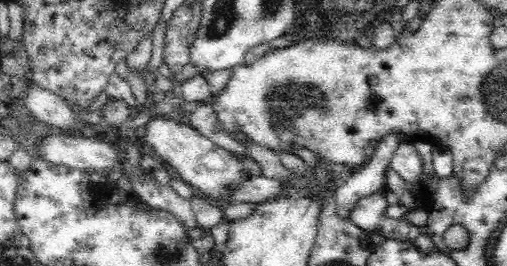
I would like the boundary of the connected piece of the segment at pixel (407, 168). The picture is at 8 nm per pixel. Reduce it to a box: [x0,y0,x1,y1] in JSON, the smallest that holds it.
[390,141,423,186]

